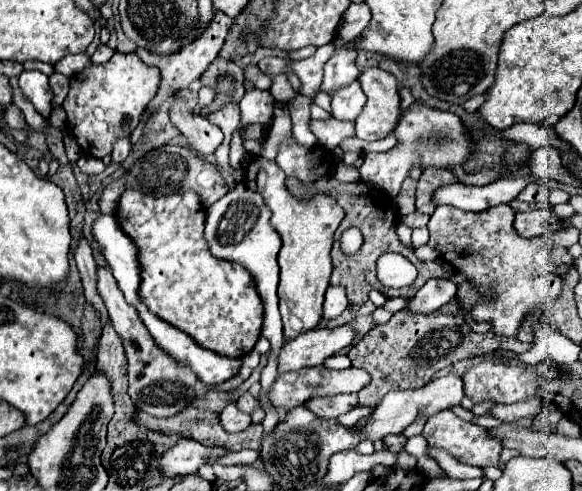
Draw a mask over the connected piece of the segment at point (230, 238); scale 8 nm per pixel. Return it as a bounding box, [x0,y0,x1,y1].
[206,184,284,433]

